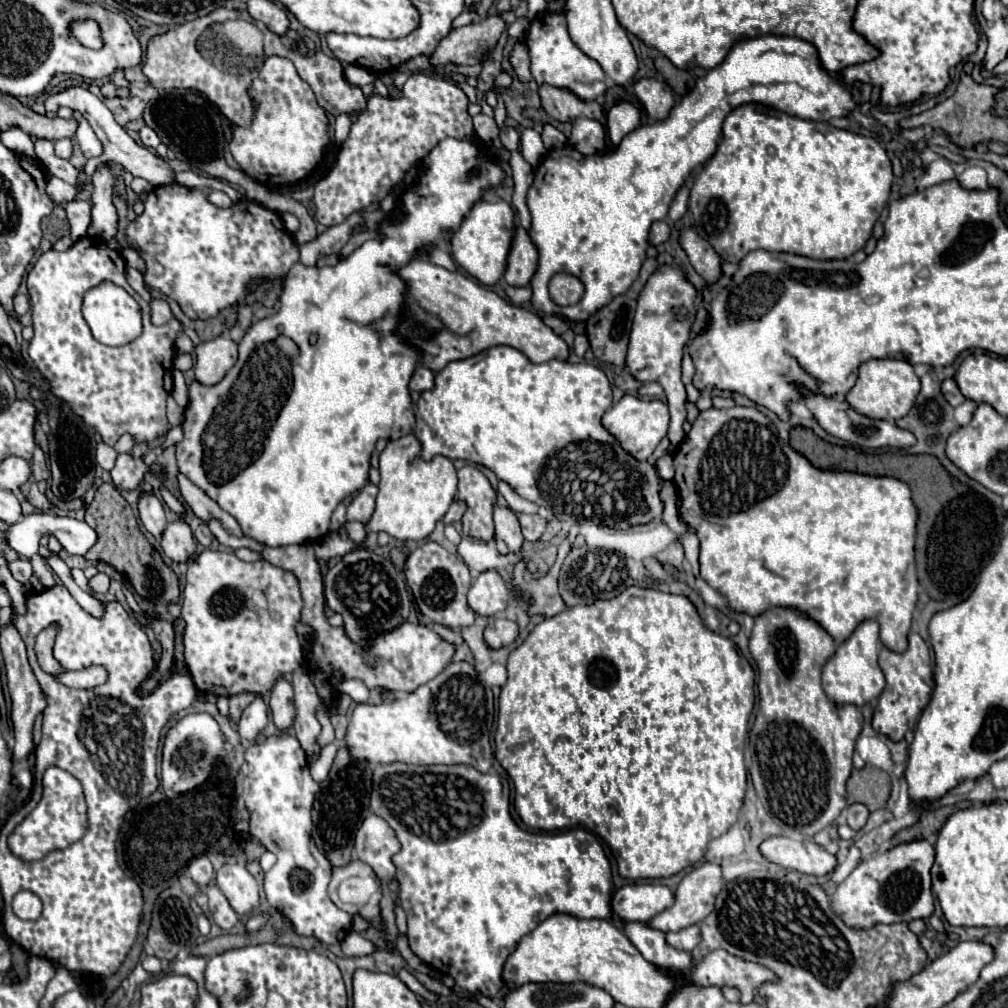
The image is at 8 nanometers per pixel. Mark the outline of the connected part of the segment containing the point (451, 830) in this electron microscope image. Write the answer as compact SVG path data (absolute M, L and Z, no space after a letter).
M394 762L388 766L378 766L378 768L374 768L374 776L372 776L370 804L374 804L376 814L380 814L394 828L394 832L402 844L402 850L392 858L392 862L398 872L400 902L402 902L402 892L404 892L404 906L402 908L408 916L408 942L410 942L412 952L432 970L436 970L440 974L450 974L456 980L456 986L460 986L462 990L466 990L470 994L474 994L476 990L488 998L494 998L496 994L500 994L500 990L504 988L504 978L502 978L504 962L516 950L522 936L530 934L540 922L544 922L552 914L568 914L568 916L582 918L582 920L616 918L616 914L612 912L612 906L610 906L612 892L614 892L612 890L612 868L610 868L610 860L606 858L596 834L588 832L586 828L570 828L570 830L552 832L552 834L522 830L510 814L510 802L504 800L500 776L494 772L480 774L476 768L464 766L464 764L458 764L458 766L408 766L402 762Z

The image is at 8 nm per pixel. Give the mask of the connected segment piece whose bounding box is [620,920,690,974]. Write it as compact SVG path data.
M620 920L624 924L626 936L632 940L632 944L642 952L642 956L650 962L654 962L660 968L666 970L680 970L684 974L690 966L690 954L672 948L666 942L666 934L652 928L646 922L628 922Z

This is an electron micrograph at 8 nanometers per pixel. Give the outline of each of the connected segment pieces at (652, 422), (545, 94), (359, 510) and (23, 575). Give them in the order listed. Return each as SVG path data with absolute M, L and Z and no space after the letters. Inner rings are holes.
M624 396L618 404L614 404L604 416L602 424L606 430L610 430L618 442L628 450L636 460L648 460L654 452L654 448L660 444L660 440L668 432L670 414L668 414L668 402L666 400L646 400L636 396Z
M544 84L540 86L540 98L544 110L558 122L574 122L578 116L596 118L604 122L604 110L596 100L584 102L570 90Z
M366 484L350 502L348 506L348 520L358 520L358 522L368 522L374 510L374 500L376 500L378 488L374 484Z
M18 558L18 560L10 562L10 572L12 572L12 576L14 576L18 582L26 584L28 578L32 576L32 564L30 564L30 560L26 560L26 558Z

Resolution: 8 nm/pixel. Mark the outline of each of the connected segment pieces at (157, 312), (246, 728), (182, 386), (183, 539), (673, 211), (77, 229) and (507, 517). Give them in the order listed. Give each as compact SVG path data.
M152 300L152 322L156 326L168 324L172 320L172 310L164 300Z
M256 694L254 700L242 712L242 718L238 722L238 734L246 740L254 740L264 730L264 726L268 722L268 718L266 718L268 712L266 710L268 710L268 706L264 704L262 696Z
M174 369L172 375L172 396L178 400L180 406L186 406L186 402L188 402L188 396L186 396L186 394L188 394L188 386L186 386L183 373L178 369Z
M176 520L166 526L162 534L162 550L174 562L188 562L196 554L196 540L190 526L184 520Z
M686 184L676 193L668 211L668 215L673 221L676 222L680 220L687 211L689 195L689 190Z
M72 200L72 202L62 204L62 208L64 208L64 212L68 216L68 222L70 222L70 228L72 228L72 240L76 242L88 230L88 224L90 224L90 204L82 202L82 200Z
M496 506L494 508L494 526L496 526L496 538L502 538L510 552L518 552L522 546L522 532L516 518L516 512L510 508Z

